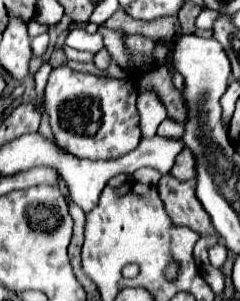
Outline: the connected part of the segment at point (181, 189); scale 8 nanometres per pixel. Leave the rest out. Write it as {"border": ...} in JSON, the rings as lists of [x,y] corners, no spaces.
{"border":[[[162,175],[158,183],[158,193],[174,225],[186,225],[194,229],[200,237],[218,235],[202,203],[198,203],[198,197],[194,191],[194,179],[178,181],[172,175]]]}

